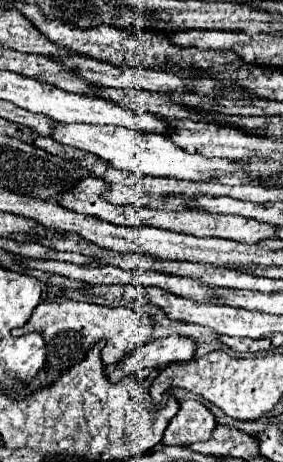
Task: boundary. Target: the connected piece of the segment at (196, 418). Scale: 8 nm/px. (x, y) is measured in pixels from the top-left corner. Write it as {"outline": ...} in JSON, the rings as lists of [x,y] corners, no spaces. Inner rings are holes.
{"outline":[[[186,400],[180,404],[178,414],[168,424],[162,444],[166,446],[188,446],[194,442],[204,442],[216,428],[214,416],[196,400]]]}

